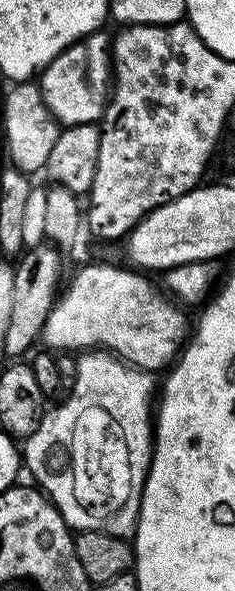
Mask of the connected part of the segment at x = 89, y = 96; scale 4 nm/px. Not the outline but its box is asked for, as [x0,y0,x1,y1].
[37,32,109,127]

